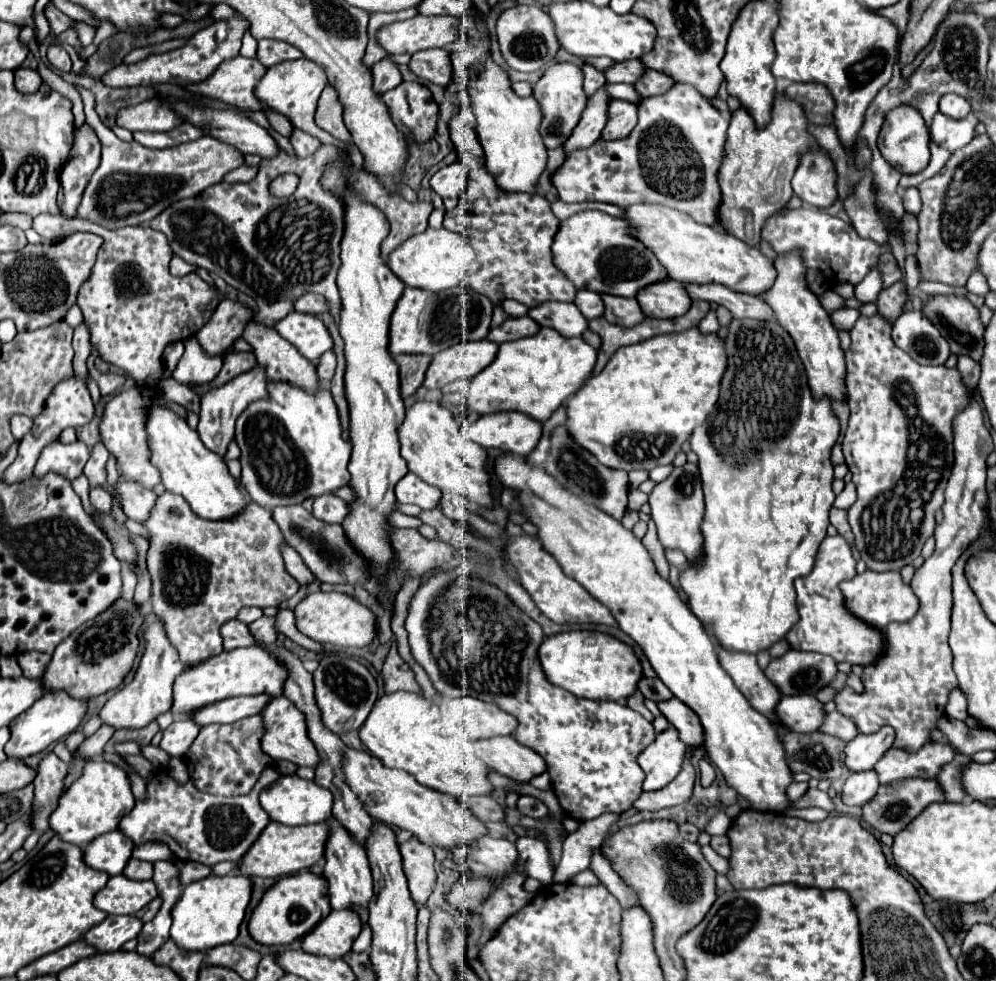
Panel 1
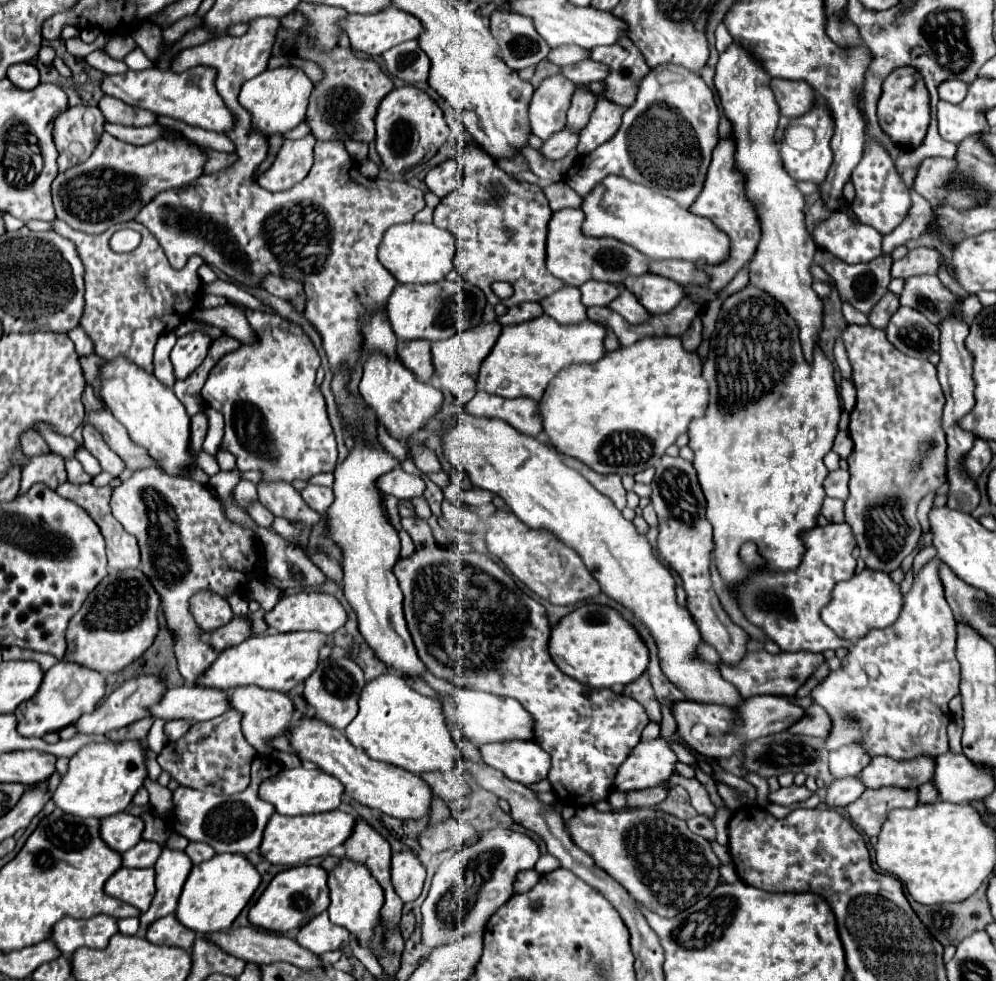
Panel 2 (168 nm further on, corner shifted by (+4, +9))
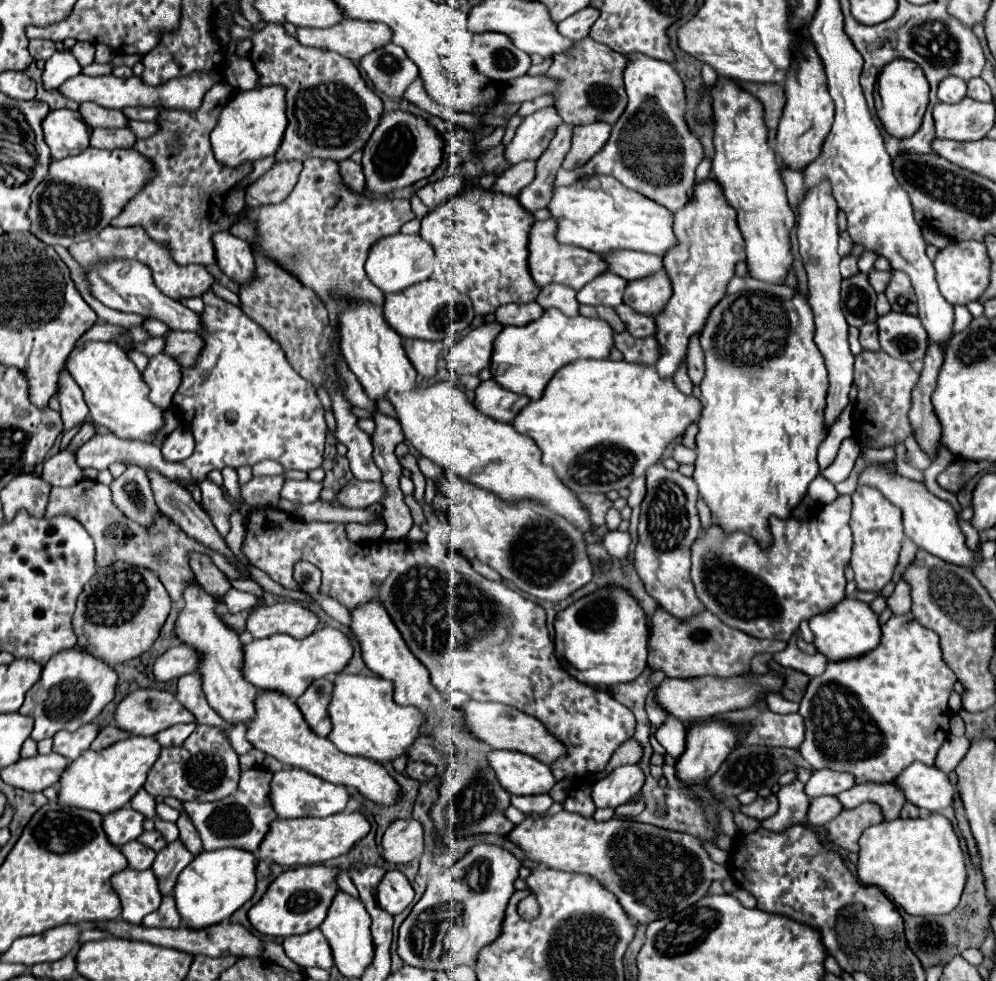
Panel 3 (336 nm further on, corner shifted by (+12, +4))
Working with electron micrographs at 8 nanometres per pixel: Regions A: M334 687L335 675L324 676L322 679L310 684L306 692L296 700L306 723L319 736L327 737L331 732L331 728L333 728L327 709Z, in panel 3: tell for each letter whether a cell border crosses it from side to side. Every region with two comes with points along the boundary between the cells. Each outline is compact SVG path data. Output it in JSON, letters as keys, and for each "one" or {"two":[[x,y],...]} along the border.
{"A":"one"}

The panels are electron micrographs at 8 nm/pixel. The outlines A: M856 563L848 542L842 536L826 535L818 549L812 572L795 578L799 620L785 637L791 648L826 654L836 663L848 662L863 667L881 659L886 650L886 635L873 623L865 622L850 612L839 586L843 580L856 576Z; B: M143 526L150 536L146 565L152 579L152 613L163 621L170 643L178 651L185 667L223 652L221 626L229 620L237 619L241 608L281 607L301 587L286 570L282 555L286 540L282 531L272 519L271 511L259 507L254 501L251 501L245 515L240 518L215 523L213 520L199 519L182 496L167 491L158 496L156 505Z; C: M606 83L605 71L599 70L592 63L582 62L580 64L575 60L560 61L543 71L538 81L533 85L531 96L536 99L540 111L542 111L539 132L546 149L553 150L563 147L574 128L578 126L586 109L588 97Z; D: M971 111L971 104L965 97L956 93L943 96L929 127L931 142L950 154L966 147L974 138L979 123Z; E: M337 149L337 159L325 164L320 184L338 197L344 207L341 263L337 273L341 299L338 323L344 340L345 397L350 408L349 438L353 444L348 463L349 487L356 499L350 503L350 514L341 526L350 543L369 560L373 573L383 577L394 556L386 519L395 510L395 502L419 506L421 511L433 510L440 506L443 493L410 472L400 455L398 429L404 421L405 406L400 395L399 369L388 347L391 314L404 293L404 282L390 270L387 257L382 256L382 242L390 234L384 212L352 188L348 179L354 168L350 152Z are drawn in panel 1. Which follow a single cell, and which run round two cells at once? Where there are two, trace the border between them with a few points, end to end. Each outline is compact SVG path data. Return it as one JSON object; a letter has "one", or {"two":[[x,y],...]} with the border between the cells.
{"A":"one","B":"one","C":{"two":[[581,64],[582,86],[587,97]]},"D":{"two":[[938,111],[956,119],[960,119],[970,113]]},"E":{"two":[[409,471],[394,487],[394,496],[397,501]]}}

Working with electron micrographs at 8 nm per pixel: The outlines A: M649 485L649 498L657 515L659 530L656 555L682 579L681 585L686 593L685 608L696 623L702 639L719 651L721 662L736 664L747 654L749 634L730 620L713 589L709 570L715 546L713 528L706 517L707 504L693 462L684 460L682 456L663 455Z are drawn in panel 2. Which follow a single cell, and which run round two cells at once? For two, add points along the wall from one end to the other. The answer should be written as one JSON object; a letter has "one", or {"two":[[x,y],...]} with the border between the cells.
{"A":"one"}

